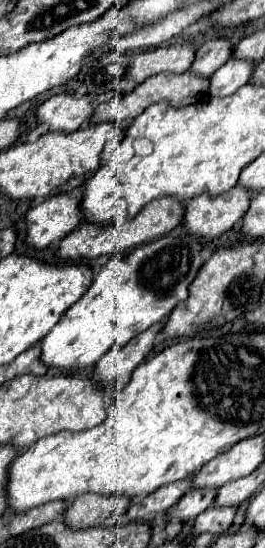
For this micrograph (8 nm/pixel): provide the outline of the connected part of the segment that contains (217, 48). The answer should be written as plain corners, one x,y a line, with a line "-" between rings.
213,39
205,41
197,49
197,57
191,65
193,73
199,73
203,77
211,77
221,65
225,65
227,59
233,55
233,43
227,39

